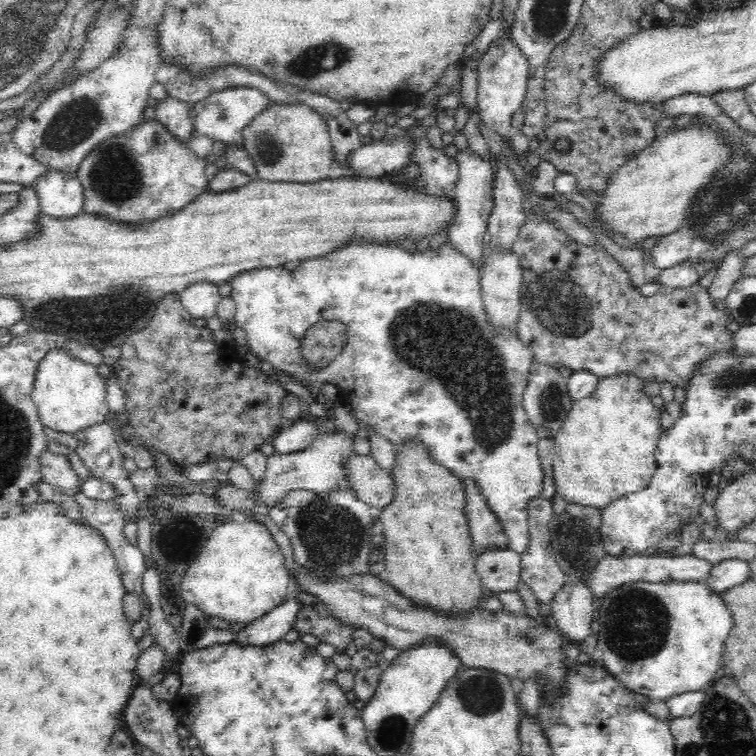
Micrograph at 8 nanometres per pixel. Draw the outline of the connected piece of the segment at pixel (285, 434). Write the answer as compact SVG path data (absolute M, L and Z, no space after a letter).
M298 421L285 424L282 430L272 439L271 445L278 454L300 452L308 448L317 438L317 430L308 422Z

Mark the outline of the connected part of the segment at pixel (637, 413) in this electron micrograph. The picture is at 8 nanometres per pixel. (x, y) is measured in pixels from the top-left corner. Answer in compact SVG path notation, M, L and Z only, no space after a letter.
M636 372L600 377L588 396L573 401L562 428L552 437L556 490L568 501L598 508L621 494L646 488L657 469L655 452L664 432L659 413L646 393L646 380Z

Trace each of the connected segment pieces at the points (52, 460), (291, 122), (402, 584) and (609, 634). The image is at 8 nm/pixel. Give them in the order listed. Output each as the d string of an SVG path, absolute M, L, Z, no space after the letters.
M50 451L42 458L43 482L59 488L64 496L76 499L79 478L70 466L68 459Z
M275 104L244 128L244 147L258 167L258 178L275 183L308 184L328 179L332 149L326 125L309 108Z
M416 437L403 438L394 449L394 460L389 469L393 493L390 502L376 511L379 530L385 536L385 569L388 571L386 580L418 604L430 605L435 609L455 611L480 606L478 597L482 584L479 583L475 562L470 553L471 542L465 511L468 495L464 480L438 463L430 447Z
M637 580L616 587L602 598L597 656L602 668L623 687L642 693L652 702L667 701L714 682L734 615L707 583Z

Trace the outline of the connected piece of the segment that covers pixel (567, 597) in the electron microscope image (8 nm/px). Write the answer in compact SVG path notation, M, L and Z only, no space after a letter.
M571 579L554 596L548 608L559 632L568 640L580 644L593 634L590 629L592 612L596 609L592 606L593 598L583 584Z

